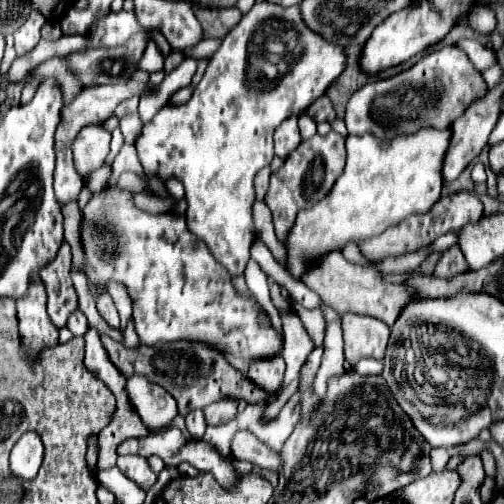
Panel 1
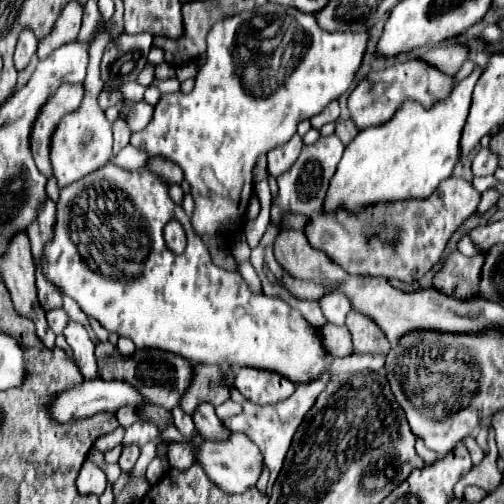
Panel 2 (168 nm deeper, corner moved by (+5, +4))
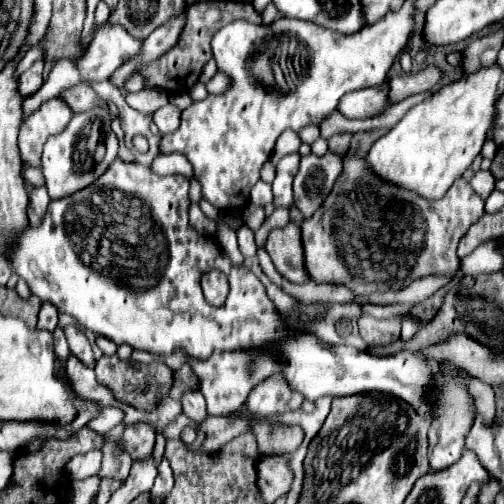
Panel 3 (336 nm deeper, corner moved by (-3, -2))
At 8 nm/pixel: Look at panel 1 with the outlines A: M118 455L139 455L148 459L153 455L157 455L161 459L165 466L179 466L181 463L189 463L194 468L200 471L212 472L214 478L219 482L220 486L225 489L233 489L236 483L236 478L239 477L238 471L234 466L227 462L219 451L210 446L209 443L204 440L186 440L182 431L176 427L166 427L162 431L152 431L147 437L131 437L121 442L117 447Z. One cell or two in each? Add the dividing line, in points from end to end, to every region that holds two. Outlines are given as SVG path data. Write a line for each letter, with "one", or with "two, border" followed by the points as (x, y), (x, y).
A: one

